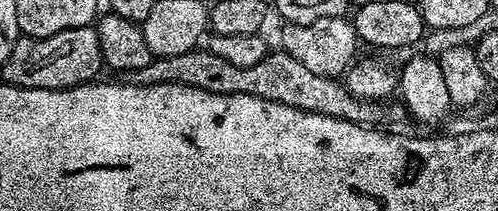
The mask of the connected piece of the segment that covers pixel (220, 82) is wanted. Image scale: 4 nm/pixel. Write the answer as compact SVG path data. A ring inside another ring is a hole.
M195 49L186 55L177 55L171 59L155 58L142 71L137 72L136 79L139 83L186 83L190 87L199 87L212 93L255 95L268 101L292 105L296 109L324 113L330 117L340 117L363 125L378 125L382 119L381 102L357 99L346 88L345 82L311 73L305 65L296 61L296 57L281 49L271 50L251 67L232 65L232 61L224 61L211 51Z

